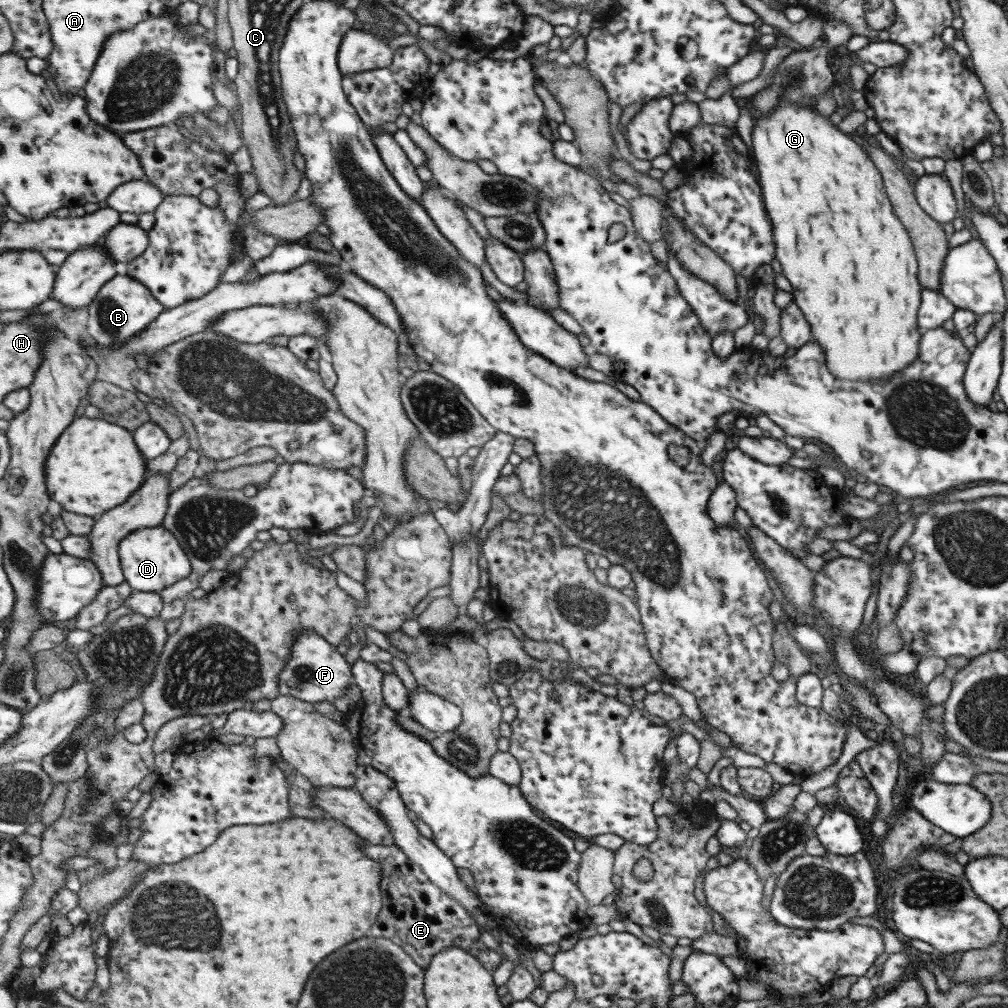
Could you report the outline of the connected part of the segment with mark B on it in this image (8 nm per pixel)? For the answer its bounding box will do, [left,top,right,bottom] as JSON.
[87,270,166,348]

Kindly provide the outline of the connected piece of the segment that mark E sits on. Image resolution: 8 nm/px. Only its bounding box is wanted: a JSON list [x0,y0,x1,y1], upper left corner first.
[362,840,503,972]

